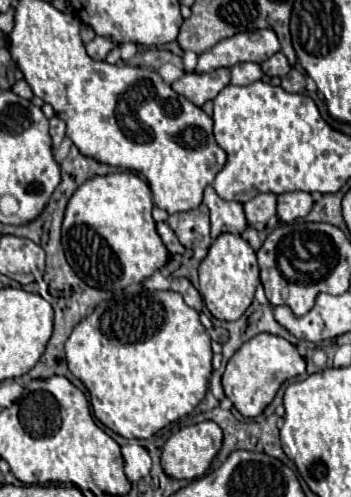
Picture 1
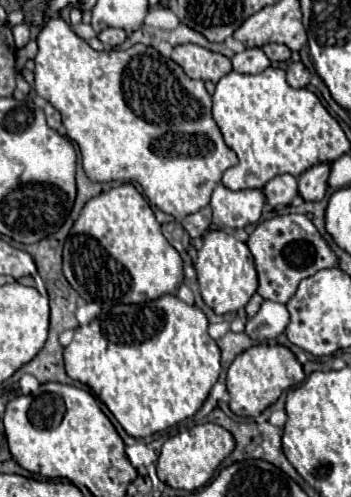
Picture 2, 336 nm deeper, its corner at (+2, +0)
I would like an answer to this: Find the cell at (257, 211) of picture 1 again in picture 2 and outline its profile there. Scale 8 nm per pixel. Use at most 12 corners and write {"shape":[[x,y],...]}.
{"shape":[[272,178],[262,188],[266,202],[278,212],[298,196],[296,178]]}

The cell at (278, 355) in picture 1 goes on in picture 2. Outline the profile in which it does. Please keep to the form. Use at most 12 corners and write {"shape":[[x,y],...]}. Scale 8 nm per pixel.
{"shape":[[280,344],[252,346],[228,368],[236,416],[258,416],[304,370]]}

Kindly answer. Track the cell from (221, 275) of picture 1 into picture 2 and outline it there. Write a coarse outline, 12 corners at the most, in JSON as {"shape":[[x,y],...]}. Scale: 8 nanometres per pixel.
{"shape":[[210,230],[194,266],[216,314],[244,308],[258,288],[248,246]]}

